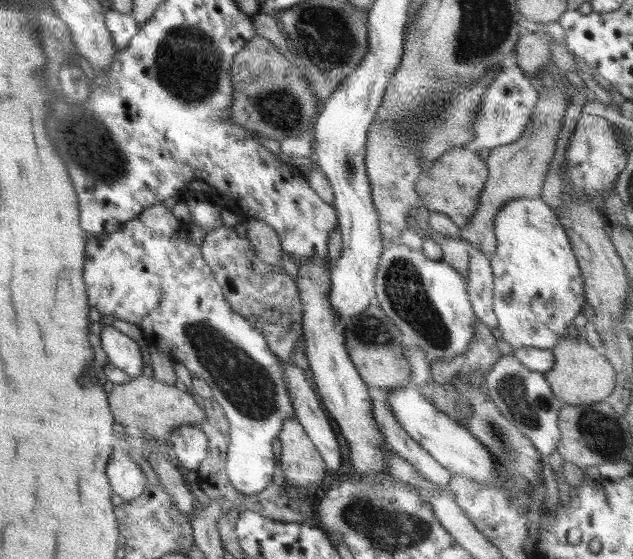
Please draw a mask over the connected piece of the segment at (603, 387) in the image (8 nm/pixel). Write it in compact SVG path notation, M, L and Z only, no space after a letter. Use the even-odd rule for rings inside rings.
M571 332L552 347L555 365L544 376L556 399L564 405L587 405L603 402L616 386L616 373L604 355L599 354L585 337Z

